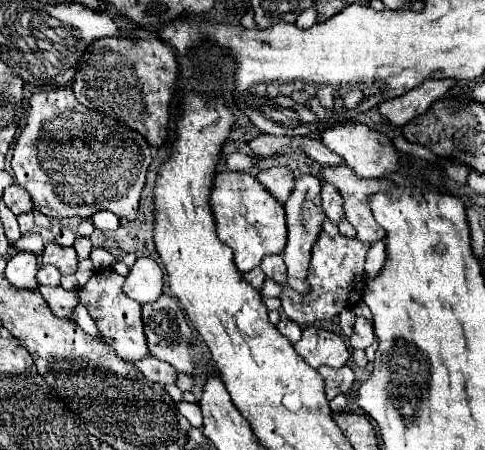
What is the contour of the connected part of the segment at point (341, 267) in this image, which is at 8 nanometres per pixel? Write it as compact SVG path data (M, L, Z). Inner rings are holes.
M325 221L321 235L317 239L317 243L313 245L313 257L311 257L311 265L309 265L309 285L311 291L307 295L297 295L293 289L289 289L287 285L287 275L285 275L285 263L281 255L269 255L261 261L261 269L263 273L281 283L283 285L283 293L281 293L281 303L283 303L283 311L287 313L289 319L297 321L299 325L313 325L315 321L327 321L337 317L345 307L353 307L359 303L363 289L365 289L365 273L363 273L363 263L365 263L365 255L367 255L369 245L361 243L359 239L349 239L343 237L337 229L337 223L333 221Z

